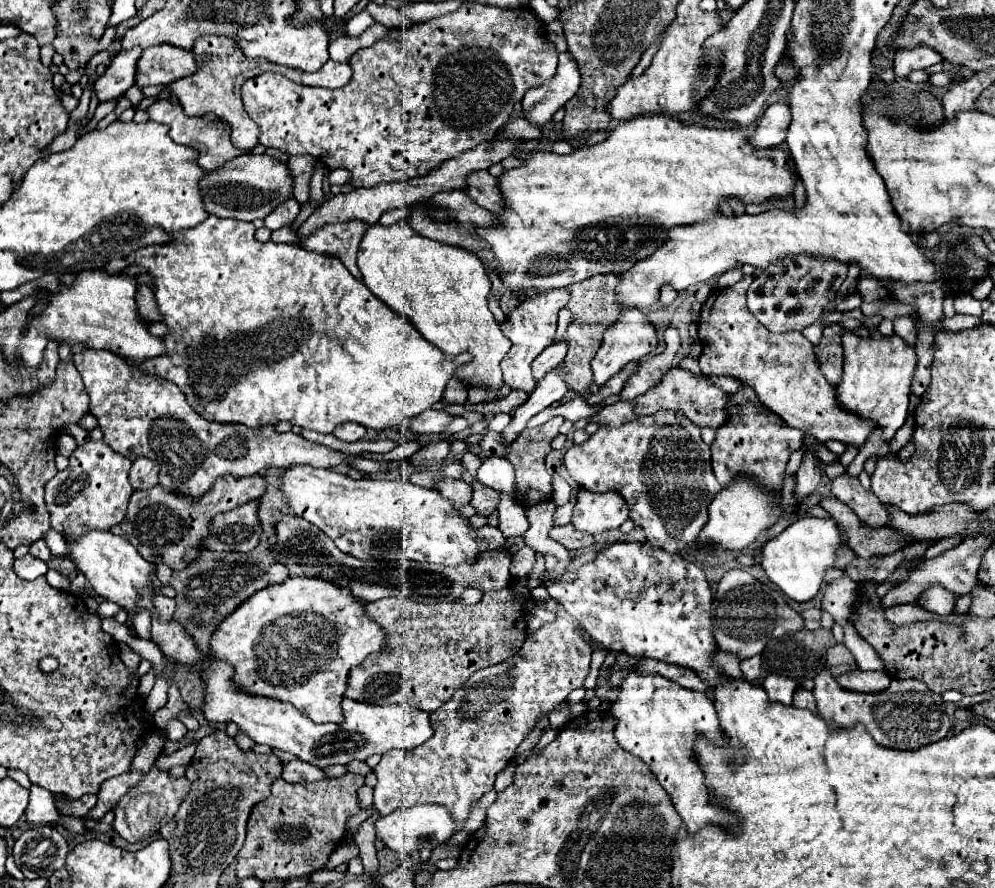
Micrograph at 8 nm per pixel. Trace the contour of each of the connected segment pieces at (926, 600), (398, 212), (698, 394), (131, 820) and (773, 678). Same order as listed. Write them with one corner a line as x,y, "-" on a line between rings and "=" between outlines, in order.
932,586
930,590
922,592
922,596
916,600
918,604
922,604
924,608
940,614
940,616
946,616
954,610
954,604
956,604
956,594
940,588
940,586
=
396,208
396,210
388,210
388,212
384,212
382,215
383,225
388,226
388,224
394,224
394,222
398,222
398,220
402,220
402,218
406,218
406,214
408,214
408,208
=
670,368
670,372
662,378
662,382
652,388
650,392
646,392
644,396
638,396
630,402
616,402
612,406
604,406
592,420
598,420
602,424
608,426
616,426
624,420
632,420
632,416
642,416
642,414
654,414
660,408
670,408
670,410
682,410
694,424
698,426
710,426
710,428
718,428
720,424
724,424
726,420
726,392
722,392
720,388
712,386
708,378
700,376
696,378
694,374
676,368
=
152,768
148,776
142,782
138,782
116,804
116,810
114,810
116,818
112,824
114,830
128,842
142,842
142,840
152,838
158,832
158,828
176,814
176,808
182,804
184,796
188,794
188,788
190,788
190,782
184,776
172,780
168,772
160,772
158,768
=
770,674
764,678
762,686
766,688
768,692
768,698
772,702
782,702
786,706
792,704
792,696
798,688
798,684
792,680
792,678
786,678
786,676
778,676
778,674

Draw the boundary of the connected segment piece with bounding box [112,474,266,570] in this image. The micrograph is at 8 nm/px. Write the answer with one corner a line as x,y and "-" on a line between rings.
226,476
224,480
216,482
216,488
208,492
208,496
202,496
200,500
184,500
182,496
172,496
172,492
164,492
158,486
146,490
146,492
134,492
128,504
126,518
112,528
114,534
124,536
130,544
136,546
136,550
156,562
168,564
172,570
184,568
184,564
192,562
192,558
198,556
198,548
202,546
202,538
208,536
208,524
210,520
226,512
230,508
236,508
244,502
252,502
260,498
266,490
264,478
248,476
244,480
234,480
234,476

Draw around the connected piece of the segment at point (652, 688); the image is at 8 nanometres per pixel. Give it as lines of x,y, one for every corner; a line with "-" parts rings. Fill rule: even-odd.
626,670
618,688
618,698
610,706
610,714
618,720
614,728
616,742
650,766
658,782
670,794
676,812
688,824
690,834
700,830
704,824
732,826
734,816
730,812
708,806
704,774
692,754
696,734
706,736
714,744
724,744
722,732
718,732
718,716
708,694
682,688
660,674

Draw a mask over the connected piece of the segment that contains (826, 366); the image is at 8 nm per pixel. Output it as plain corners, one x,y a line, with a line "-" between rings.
830,324
824,328
822,340
820,344
814,348
820,368
824,372
824,376
828,378
828,382
838,384
842,378
842,358
844,358
844,350
842,350
842,326
840,324

